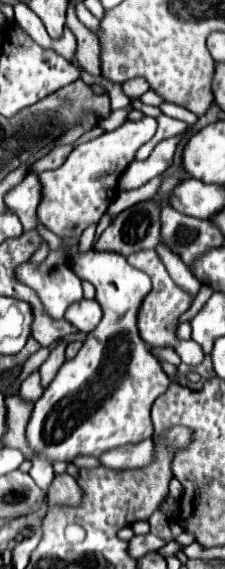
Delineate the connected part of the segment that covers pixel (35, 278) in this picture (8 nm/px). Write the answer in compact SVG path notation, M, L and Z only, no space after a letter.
M53 250L37 268L29 262L21 264L17 276L35 288L51 318L63 318L67 306L83 298L81 280L71 272L65 250Z

